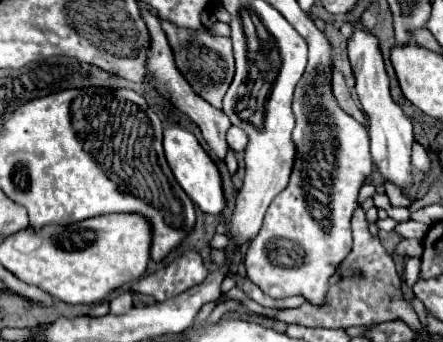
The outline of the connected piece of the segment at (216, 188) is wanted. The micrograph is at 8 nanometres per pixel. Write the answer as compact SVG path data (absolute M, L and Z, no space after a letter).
M167 127L163 131L163 147L165 147L165 157L167 163L177 179L177 183L183 187L183 191L191 197L191 201L209 215L219 215L225 207L223 199L223 187L221 187L221 177L215 167L215 163L209 159L209 155L203 151L199 141L195 139L193 133L179 129L179 127Z

